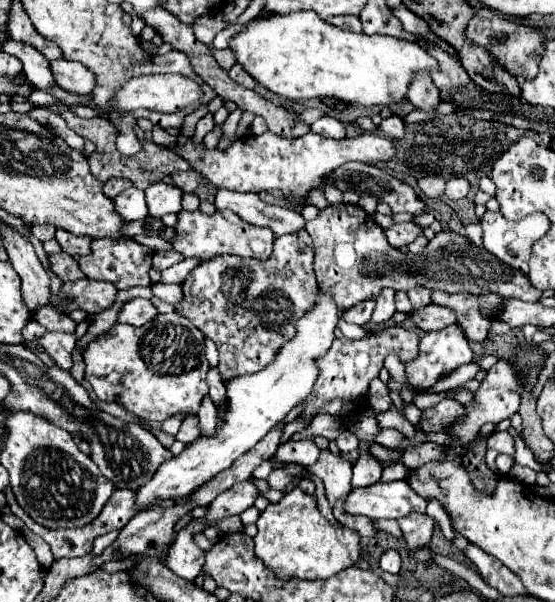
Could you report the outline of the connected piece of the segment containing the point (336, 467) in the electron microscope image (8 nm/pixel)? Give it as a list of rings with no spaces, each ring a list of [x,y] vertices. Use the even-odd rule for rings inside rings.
[[[321,449],[317,463],[309,465],[305,471],[317,475],[325,483],[327,499],[333,505],[341,495],[347,495],[351,491],[351,469],[353,465],[350,461],[331,455],[329,449]]]

